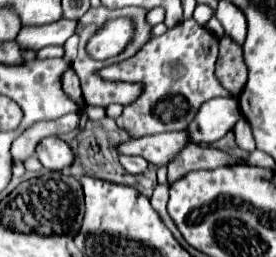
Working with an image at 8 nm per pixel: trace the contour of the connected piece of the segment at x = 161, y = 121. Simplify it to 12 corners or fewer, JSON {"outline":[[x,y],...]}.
{"outline":[[190,18],[98,70],[138,82],[118,126],[184,130],[210,98],[216,36]]}

